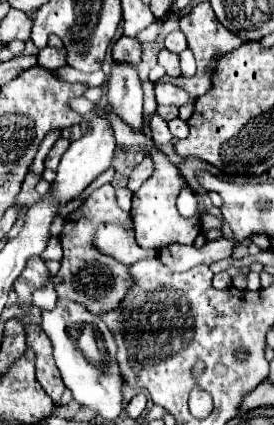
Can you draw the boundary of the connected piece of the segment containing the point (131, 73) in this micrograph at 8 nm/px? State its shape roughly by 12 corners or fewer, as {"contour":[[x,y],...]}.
{"contour":[[113,62],[107,98],[117,116],[141,128],[137,68]]}

